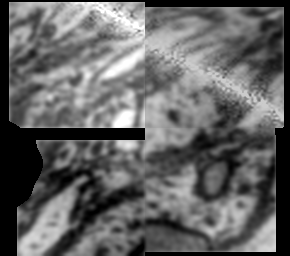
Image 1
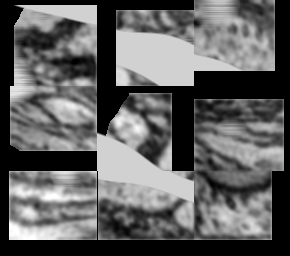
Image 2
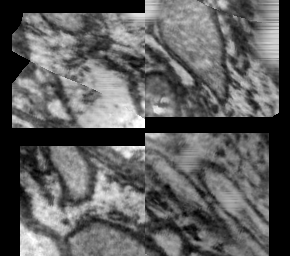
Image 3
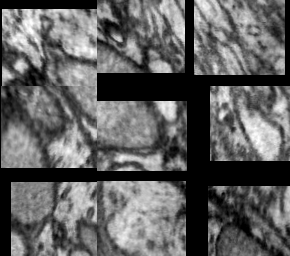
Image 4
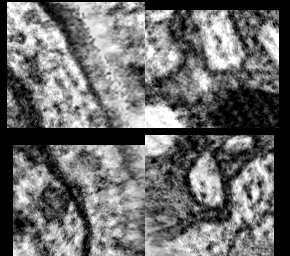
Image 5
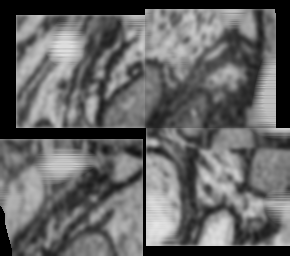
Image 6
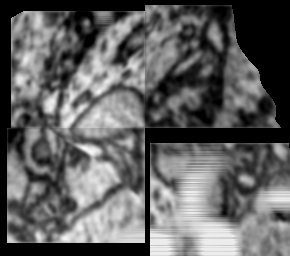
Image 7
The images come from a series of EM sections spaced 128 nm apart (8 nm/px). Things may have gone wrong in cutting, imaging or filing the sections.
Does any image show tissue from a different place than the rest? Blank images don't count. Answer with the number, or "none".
5

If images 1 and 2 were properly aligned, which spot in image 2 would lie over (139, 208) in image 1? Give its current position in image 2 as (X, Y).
(229, 218)

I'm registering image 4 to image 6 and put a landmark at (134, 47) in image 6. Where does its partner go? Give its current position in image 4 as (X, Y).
(125, 33)

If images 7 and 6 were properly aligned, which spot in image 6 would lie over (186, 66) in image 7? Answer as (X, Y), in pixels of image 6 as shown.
(212, 64)

